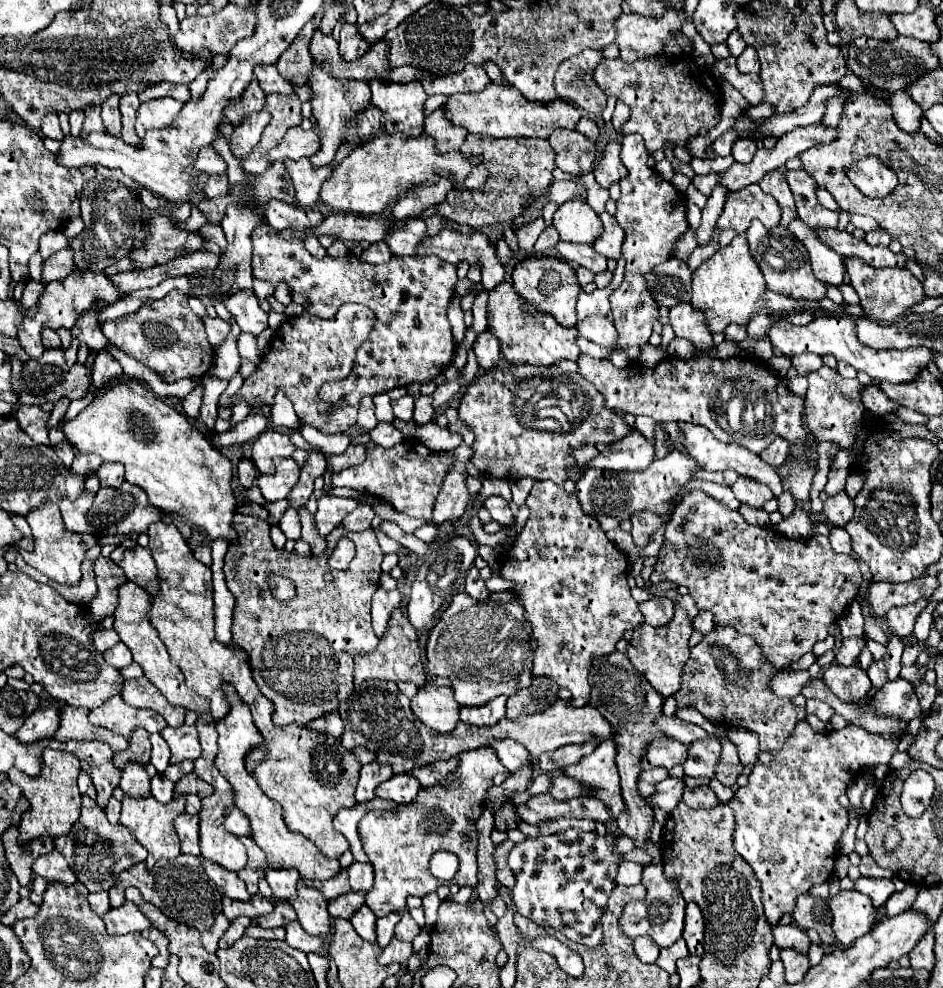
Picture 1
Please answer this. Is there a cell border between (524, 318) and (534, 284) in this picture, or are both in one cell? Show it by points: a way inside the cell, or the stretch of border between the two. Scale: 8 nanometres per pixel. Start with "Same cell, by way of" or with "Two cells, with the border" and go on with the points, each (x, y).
Two cells, with the border (512, 283), (514, 289), (528, 302), (527, 308), (538, 309), (538, 311), (545, 311), (553, 315), (554, 319), (562, 327), (570, 328), (576, 326)

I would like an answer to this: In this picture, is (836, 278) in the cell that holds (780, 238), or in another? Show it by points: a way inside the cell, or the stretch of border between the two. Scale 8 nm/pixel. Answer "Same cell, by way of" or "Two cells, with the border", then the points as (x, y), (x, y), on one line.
Two cells, with the border (787, 228), (807, 249), (808, 258), (816, 279), (828, 285)

